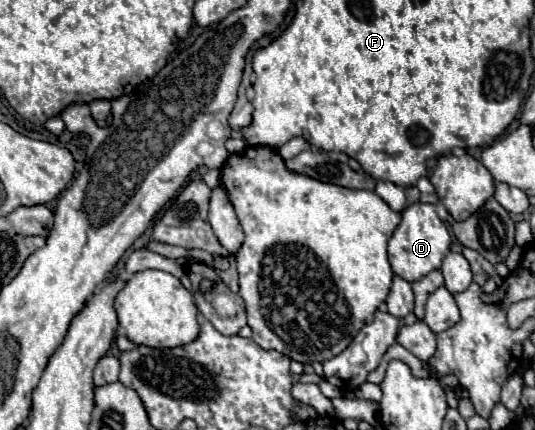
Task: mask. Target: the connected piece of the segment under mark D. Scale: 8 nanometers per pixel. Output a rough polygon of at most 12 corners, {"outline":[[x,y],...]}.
{"outline":[[414,202],[388,240],[396,276],[442,266],[450,234],[434,204]]}

